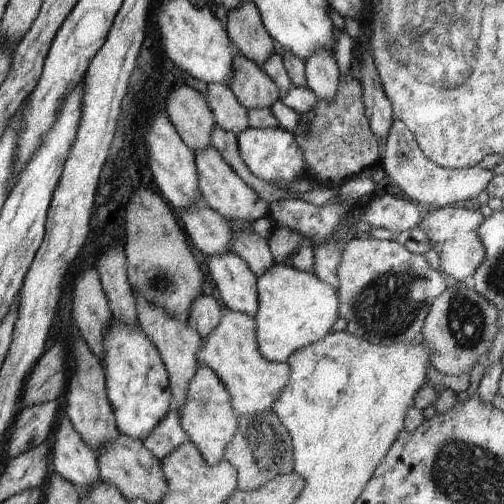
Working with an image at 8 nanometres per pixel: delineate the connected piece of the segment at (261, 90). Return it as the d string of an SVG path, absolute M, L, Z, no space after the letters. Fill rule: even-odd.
M234 51L229 86L247 109L270 108L281 96L272 79L240 51Z

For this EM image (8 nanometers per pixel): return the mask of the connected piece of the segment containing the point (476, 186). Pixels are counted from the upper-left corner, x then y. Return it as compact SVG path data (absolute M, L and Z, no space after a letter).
M394 119L388 136L384 140L384 150L380 167L392 178L394 184L404 192L405 198L414 203L434 204L437 208L456 204L456 202L466 202L470 198L477 197L480 192L486 190L490 180L494 177L494 172L484 169L480 164L467 169L445 169L431 160L419 149L414 135L408 127L398 119Z

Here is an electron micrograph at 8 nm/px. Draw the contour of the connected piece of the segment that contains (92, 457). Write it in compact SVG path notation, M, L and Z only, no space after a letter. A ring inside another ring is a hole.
M65 415L55 430L51 448L52 468L80 491L101 480L96 452L76 432Z

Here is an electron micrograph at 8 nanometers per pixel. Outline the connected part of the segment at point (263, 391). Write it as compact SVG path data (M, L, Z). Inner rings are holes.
M224 308L218 326L208 336L201 337L201 341L203 344L197 350L196 358L223 382L237 414L251 417L256 413L273 412L275 400L289 381L290 367L286 363L270 362L260 354L255 320L250 315Z

